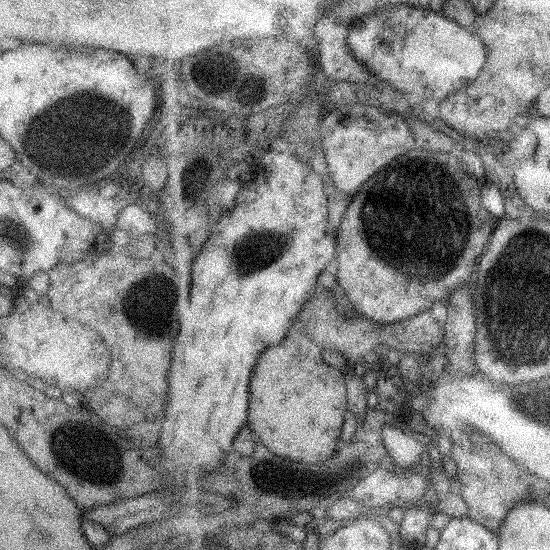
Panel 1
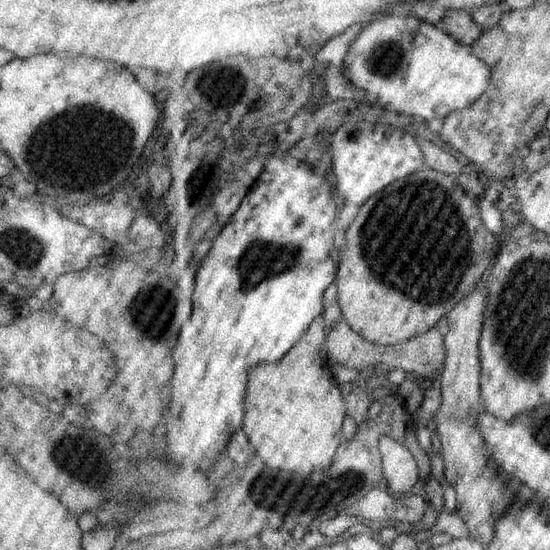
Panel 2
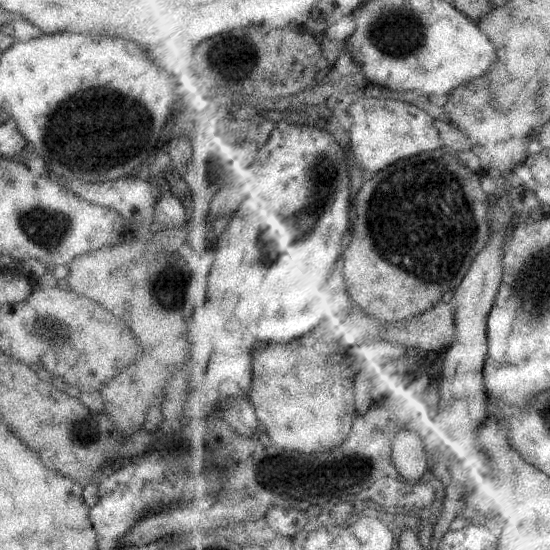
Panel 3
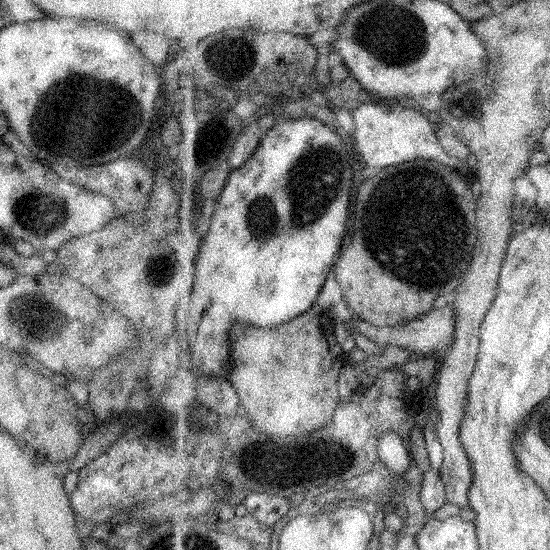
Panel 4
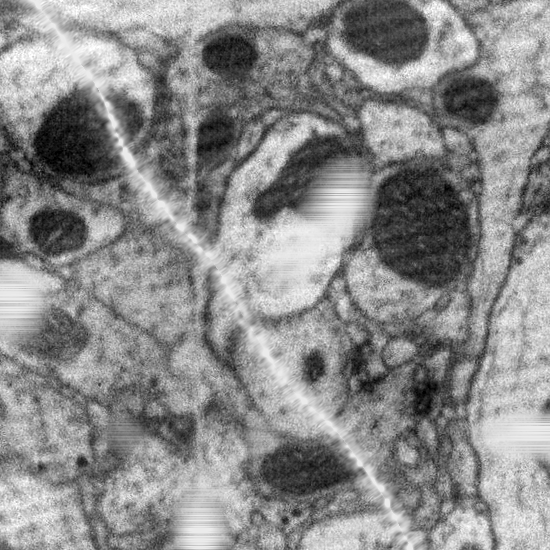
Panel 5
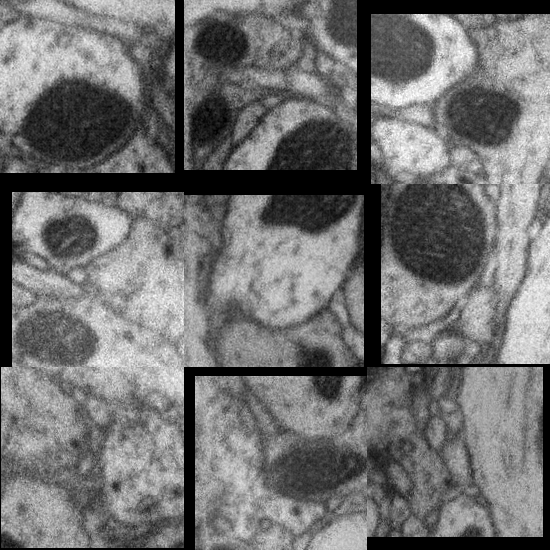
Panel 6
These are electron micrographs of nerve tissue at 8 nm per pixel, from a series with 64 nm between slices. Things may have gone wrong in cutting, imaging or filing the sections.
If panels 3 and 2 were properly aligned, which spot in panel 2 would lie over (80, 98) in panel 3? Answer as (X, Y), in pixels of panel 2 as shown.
(60, 120)

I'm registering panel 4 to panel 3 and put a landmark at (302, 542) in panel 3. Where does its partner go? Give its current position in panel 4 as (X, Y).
(282, 532)

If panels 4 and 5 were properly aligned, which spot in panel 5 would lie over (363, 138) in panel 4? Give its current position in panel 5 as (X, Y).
(366, 135)

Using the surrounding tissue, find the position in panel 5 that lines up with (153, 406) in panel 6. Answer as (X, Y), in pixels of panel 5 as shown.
(155, 413)

